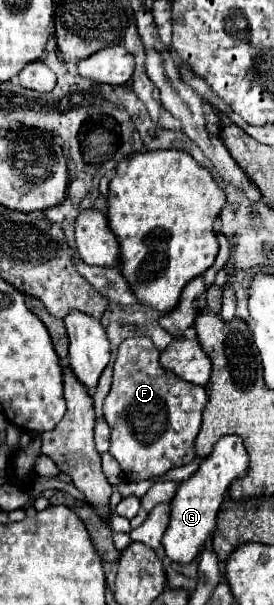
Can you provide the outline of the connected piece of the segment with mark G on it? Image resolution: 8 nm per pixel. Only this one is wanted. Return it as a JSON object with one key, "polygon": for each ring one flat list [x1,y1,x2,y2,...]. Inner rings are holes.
{"polygon":[[235,434,221,436,217,440,217,444,213,446,211,454,201,458,197,472,179,484,175,496,169,502,169,508,171,508,169,526,163,534,163,548,165,548,165,554,169,556,169,560,187,564,201,552,203,544,215,530,215,518,217,518,219,506,223,502,225,490,229,488,229,484,235,478,241,478,247,474,247,462,249,462,249,458,247,458,241,438]]}

